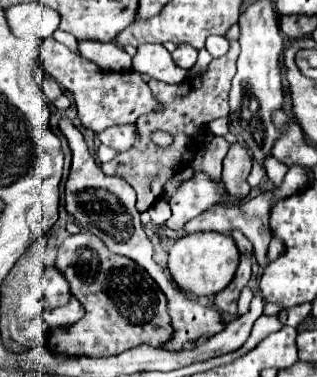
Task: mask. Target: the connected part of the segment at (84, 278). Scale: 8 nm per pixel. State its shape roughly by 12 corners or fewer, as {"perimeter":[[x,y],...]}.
{"perimeter":[[93,234],[55,264],[85,316],[49,350],[111,356],[171,336],[167,298]]}

